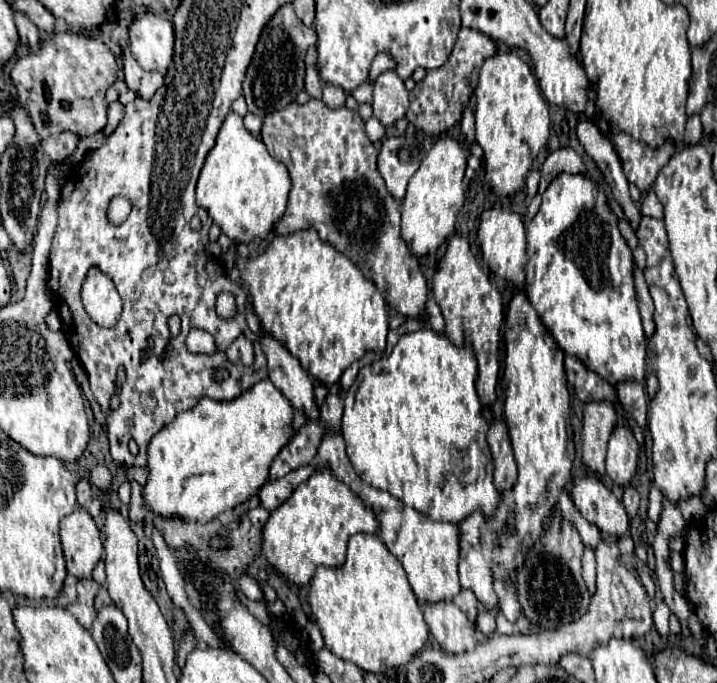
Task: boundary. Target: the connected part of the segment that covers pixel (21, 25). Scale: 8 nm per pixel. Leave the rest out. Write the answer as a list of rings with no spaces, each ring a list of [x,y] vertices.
[[[21,12],[15,14],[15,22],[17,22],[19,36],[21,36],[21,44],[27,46],[29,50],[37,50],[39,48],[39,28]]]

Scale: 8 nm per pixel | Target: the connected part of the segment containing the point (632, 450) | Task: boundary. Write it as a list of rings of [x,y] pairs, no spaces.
[[[627,426],[613,430],[607,450],[607,474],[613,482],[627,486],[637,470],[639,444]]]

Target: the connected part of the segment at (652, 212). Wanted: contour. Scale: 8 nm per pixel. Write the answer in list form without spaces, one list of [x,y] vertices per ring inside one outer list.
[[[647,192],[645,200],[641,202],[641,214],[645,216],[653,216],[653,218],[663,218],[663,206],[657,200],[655,192]]]

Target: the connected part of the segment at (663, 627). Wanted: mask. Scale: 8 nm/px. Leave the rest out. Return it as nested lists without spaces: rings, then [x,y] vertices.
[[[659,602],[657,608],[655,608],[655,612],[653,612],[655,628],[657,628],[657,632],[659,632],[663,638],[669,636],[669,614],[671,614],[671,610],[667,608],[665,602]]]

